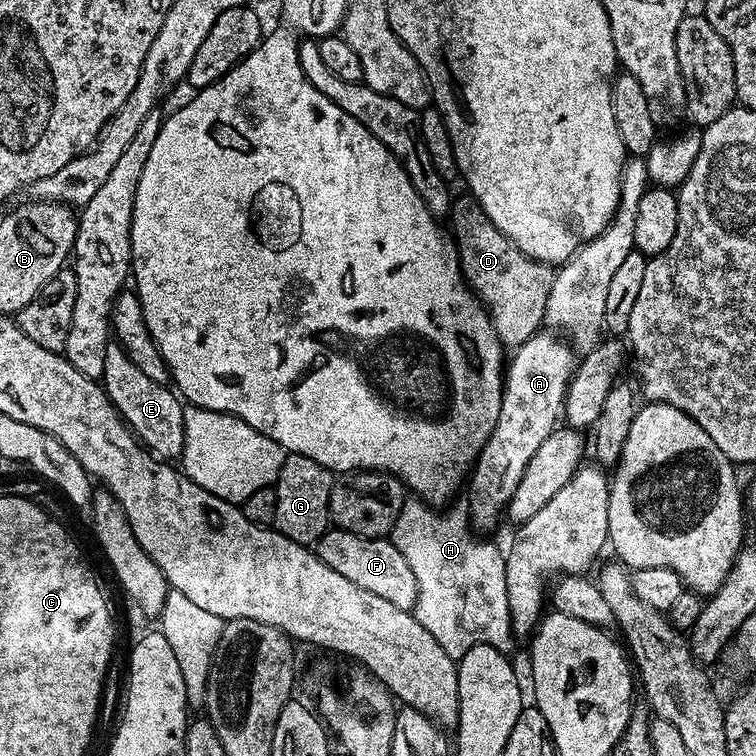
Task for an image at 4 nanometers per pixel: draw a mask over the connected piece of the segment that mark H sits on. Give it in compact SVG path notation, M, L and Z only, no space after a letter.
M419 498L405 499L388 538L402 558L406 558L414 574L414 582L418 582L418 598L414 609L416 620L422 622L426 630L430 630L434 642L438 642L438 646L442 646L448 656L459 661L471 647L479 644L510 649L514 633L510 622L510 602L506 594L505 553L501 549L499 552L488 541L491 539L477 535L468 519L467 507L463 503L455 504L441 510L425 504Z

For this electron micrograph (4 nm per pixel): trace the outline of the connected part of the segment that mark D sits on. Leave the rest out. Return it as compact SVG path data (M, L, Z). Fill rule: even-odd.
M464 194L461 200L460 197L453 199L451 220L451 235L460 258L460 271L468 287L488 312L496 337L505 349L519 348L541 331L544 324L546 300L550 298L550 286L556 277L553 265L543 264L518 250L518 246L514 246L514 242L510 242L510 238L486 218L479 202L470 194Z

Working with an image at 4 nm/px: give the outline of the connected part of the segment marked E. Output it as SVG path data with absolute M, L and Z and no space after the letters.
M110 342L106 346L106 362L102 366L102 387L112 405L132 429L137 440L165 461L176 462L184 454L184 410L181 397L168 384L159 384L146 378L126 354L121 344Z

